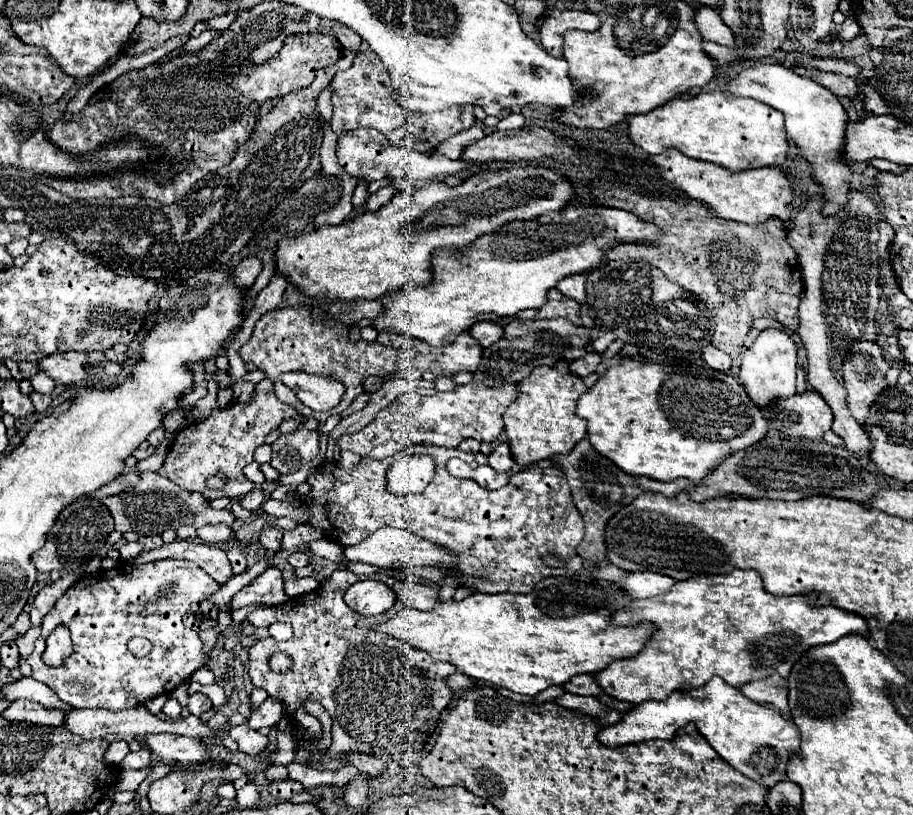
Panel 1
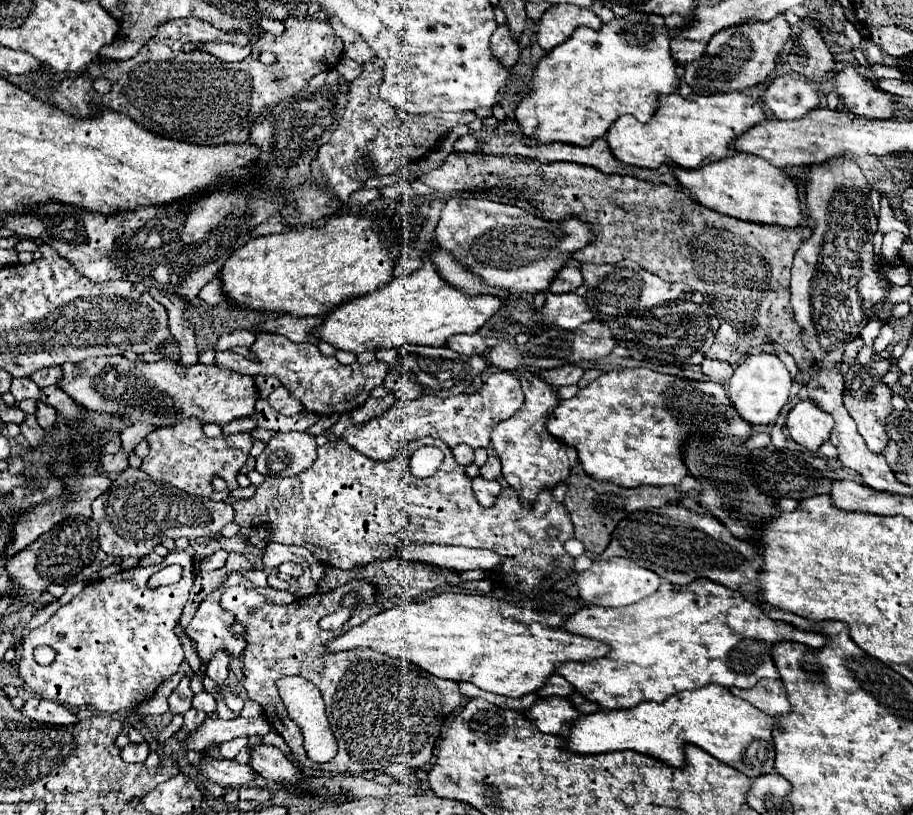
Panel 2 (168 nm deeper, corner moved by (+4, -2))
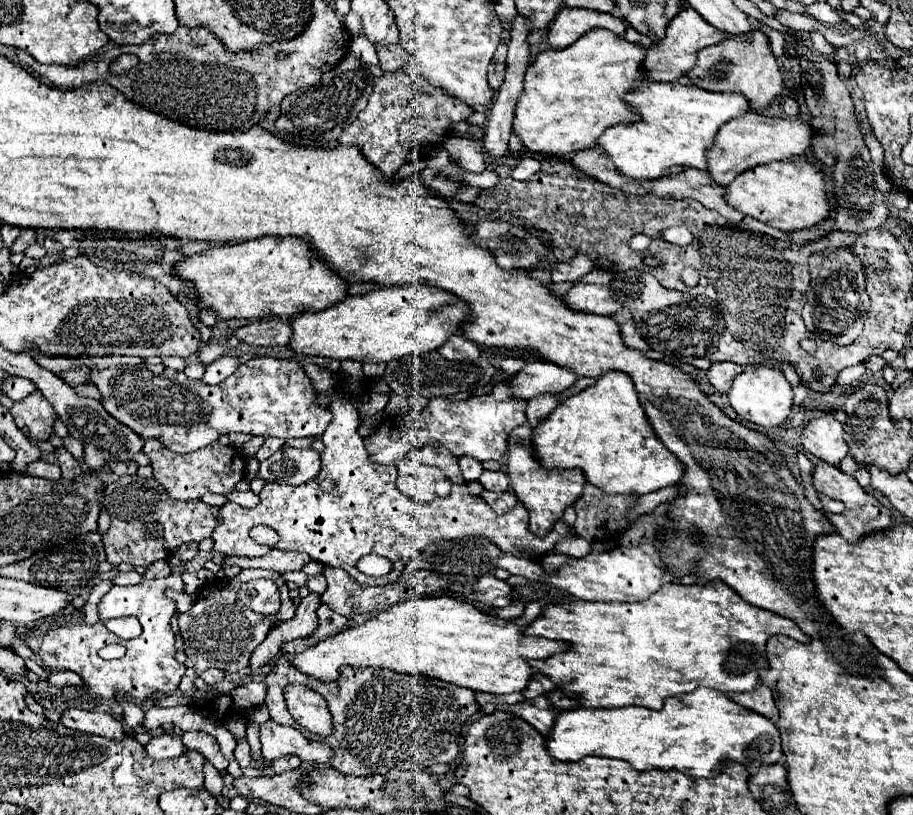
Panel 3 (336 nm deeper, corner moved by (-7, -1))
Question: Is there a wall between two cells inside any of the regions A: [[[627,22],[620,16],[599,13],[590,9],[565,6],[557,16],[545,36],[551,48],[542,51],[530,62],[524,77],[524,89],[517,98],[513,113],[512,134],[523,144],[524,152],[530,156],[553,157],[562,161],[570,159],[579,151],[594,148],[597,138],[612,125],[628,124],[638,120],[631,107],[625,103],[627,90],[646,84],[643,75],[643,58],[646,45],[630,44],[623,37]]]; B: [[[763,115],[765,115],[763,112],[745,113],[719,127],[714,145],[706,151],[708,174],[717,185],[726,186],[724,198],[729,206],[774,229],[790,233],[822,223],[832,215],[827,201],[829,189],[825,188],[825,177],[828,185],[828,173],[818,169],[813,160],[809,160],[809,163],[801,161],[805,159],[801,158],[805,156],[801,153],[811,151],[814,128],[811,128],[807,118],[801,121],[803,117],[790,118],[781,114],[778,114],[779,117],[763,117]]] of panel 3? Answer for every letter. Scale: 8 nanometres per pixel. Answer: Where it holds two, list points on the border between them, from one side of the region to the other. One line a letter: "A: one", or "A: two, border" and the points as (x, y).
A: two, border (622, 37), (615, 35), (606, 28), (595, 28), (585, 32), (563, 48), (551, 48)
B: two, border (800, 158), (773, 160), (752, 166), (743, 170), (726, 186)

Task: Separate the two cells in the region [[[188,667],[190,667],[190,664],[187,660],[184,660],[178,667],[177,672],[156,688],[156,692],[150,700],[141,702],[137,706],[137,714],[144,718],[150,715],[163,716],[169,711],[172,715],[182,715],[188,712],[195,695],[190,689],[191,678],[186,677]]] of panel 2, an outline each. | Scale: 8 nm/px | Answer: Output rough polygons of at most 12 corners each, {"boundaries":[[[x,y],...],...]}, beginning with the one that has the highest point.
{"boundaries":[[[184,660],[177,672],[156,688],[150,700],[137,706],[137,714],[163,716],[169,712],[168,696],[186,677]],[[189,677],[181,679],[168,696],[172,715],[190,710],[194,693]]]}

